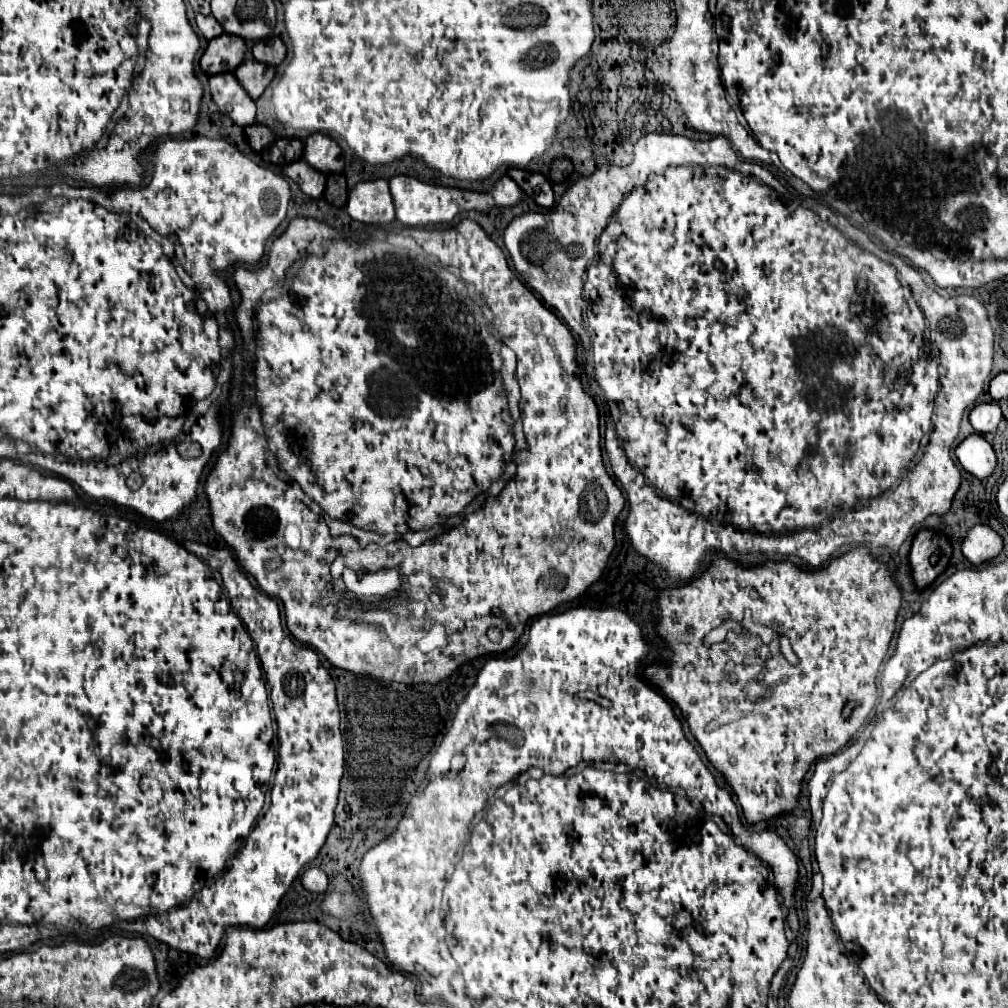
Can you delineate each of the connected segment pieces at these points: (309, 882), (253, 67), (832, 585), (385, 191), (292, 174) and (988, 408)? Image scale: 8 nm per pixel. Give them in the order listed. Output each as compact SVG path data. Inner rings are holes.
M312 867L312 869L306 869L306 871L304 871L304 875L302 875L302 885L304 885L308 891L312 891L312 893L324 893L326 887L328 887L328 877L326 877L326 873L324 873L322 869Z
M244 61L240 67L236 67L236 77L240 81L240 85L250 93L252 99L258 99L264 89L268 87L268 83L274 79L276 75L276 67L258 63L258 61Z
M854 547L822 569L802 569L792 561L766 561L744 569L738 561L720 555L692 581L658 593L660 621L656 633L664 637L672 655L668 661L650 662L642 676L680 707L708 761L724 775L736 795L746 821L758 823L780 813L792 813L802 779L814 759L828 757L844 747L874 709L878 699L876 675L888 653L900 605L902 591L892 571L876 561L868 547ZM750 591L756 591L758 599L752 599ZM746 609L752 611L756 623L780 625L800 659L798 665L792 667L782 657L779 639L764 645L748 630L743 634L729 631L720 645L702 645L704 635L714 627L730 619L742 621Z
M386 179L358 183L346 203L348 215L362 223L386 225L394 221L394 205Z
M298 159L298 161L292 161L292 163L286 163L282 167L284 175L288 175L294 183L300 185L300 189L310 195L310 197L320 197L322 191L324 191L324 185L326 185L326 175L312 169L304 159Z
M980 403L970 411L970 423L982 435L994 433L1000 421L1002 421L1002 411L998 403Z

